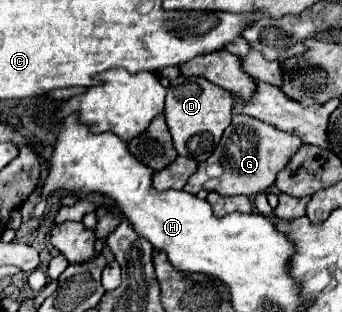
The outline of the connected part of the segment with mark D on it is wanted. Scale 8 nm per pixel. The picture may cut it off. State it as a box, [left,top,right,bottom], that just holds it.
[166,77,234,163]

